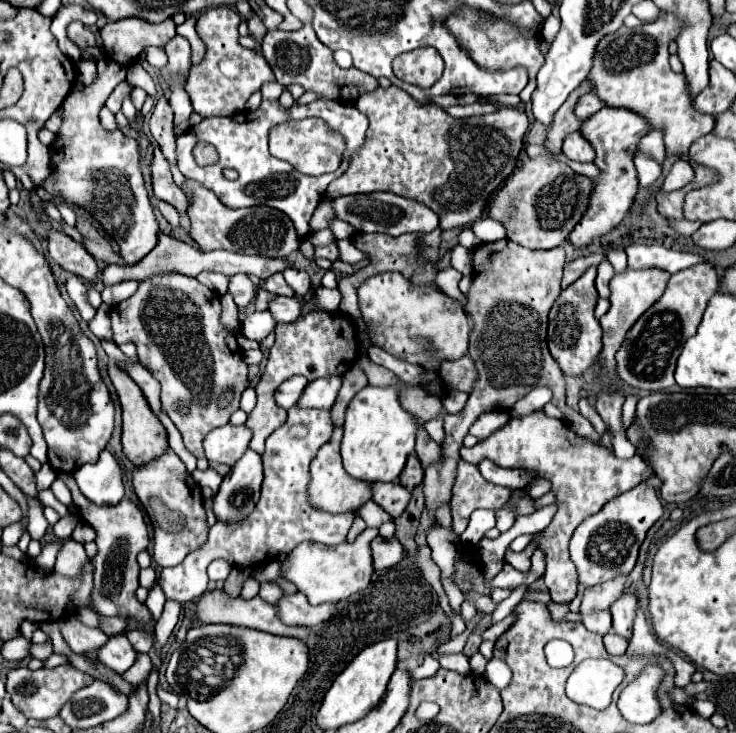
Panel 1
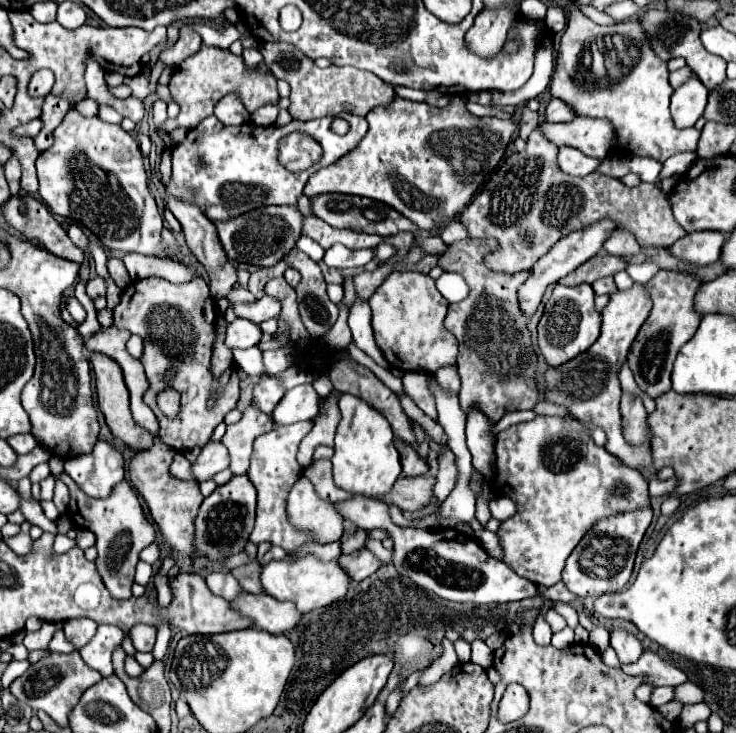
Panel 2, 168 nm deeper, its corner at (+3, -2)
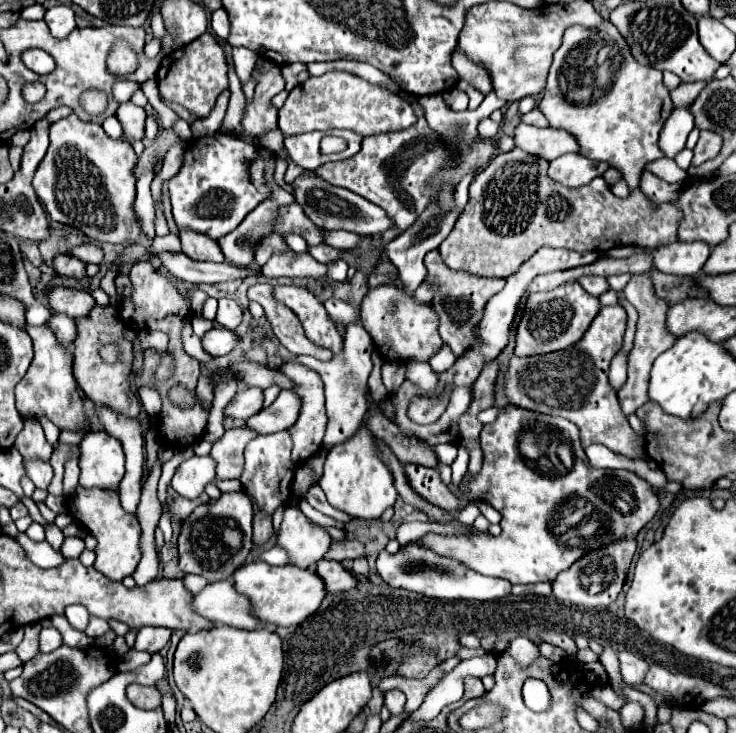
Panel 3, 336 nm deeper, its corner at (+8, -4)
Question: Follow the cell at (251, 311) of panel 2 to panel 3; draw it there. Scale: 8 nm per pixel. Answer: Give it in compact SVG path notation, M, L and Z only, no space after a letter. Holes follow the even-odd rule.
M222 297L218 299L218 311L216 311L216 321L220 325L224 325L226 329L236 329L242 321L242 309L238 307L238 303L230 297Z

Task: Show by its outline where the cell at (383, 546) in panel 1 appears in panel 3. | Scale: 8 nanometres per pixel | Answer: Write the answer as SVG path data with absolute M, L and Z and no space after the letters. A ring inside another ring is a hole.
M320 559L314 567L314 573L324 581L326 593L342 593L356 585L356 579L338 561Z

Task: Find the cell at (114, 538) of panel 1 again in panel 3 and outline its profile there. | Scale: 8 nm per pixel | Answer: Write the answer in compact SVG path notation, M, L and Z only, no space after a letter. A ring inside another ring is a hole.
M78 487L73 500L68 501L70 514L98 539L96 563L94 567L112 581L122 581L126 575L132 575L140 561L140 523L136 517L124 513L118 493L102 489L84 489Z

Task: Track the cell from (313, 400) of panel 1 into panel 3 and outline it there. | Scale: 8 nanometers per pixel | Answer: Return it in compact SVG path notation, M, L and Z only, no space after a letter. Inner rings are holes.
M284 389L284 391L280 391L280 395L276 397L276 401L270 407L248 417L246 427L258 435L286 431L296 423L298 413L300 413L300 399L296 397L296 393Z

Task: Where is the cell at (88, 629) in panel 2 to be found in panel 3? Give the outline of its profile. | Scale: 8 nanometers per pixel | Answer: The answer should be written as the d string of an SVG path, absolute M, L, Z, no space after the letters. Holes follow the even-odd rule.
M72 605L72 607L68 607L68 609L66 609L66 617L68 617L68 621L72 623L72 627L76 627L76 629L84 631L84 629L86 629L86 625L88 625L90 613L88 613L88 609L86 609L86 607L82 607L82 605Z

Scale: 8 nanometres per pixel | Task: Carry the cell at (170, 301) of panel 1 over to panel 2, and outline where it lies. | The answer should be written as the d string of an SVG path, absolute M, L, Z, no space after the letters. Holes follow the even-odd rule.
M161 277L141 279L123 289L121 301L113 309L113 315L113 325L117 329L135 333L145 343L141 363L151 387L143 395L143 399L159 419L161 439L179 453L193 447L203 447L213 435L215 427L225 419L225 415L235 409L239 399L239 375L237 367L233 367L227 369L221 377L225 379L225 395L221 403L217 405L217 409L207 409L207 397L213 387L211 349L215 341L217 307L213 307L213 299L203 279L199 277L197 281L185 285L173 285ZM167 371L173 371L173 375L167 377ZM163 387L173 387L181 393L181 413L177 419L167 419L155 405L155 395Z

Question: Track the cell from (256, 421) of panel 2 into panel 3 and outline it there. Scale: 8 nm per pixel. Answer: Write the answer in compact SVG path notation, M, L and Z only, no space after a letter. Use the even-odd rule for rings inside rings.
M248 427L230 429L212 445L210 457L216 461L216 481L240 479L244 469L244 447L256 437Z

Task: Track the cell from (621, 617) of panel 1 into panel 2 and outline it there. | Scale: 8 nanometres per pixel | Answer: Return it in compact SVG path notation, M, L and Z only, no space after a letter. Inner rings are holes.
M615 627L611 631L611 647L617 651L621 663L633 663L643 653L641 641L633 633L629 633L627 629L621 629L621 627Z

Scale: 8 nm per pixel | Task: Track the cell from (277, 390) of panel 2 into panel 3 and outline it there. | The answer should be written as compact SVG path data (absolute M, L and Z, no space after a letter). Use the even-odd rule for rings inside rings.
M238 387L234 399L226 405L224 417L248 419L262 409L262 389L260 387Z

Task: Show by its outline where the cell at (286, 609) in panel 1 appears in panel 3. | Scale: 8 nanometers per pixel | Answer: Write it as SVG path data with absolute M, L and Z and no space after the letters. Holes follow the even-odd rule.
M232 579L208 583L192 597L192 611L212 621L214 625L228 625L236 629L256 629L256 619L250 615L248 599L236 593Z

